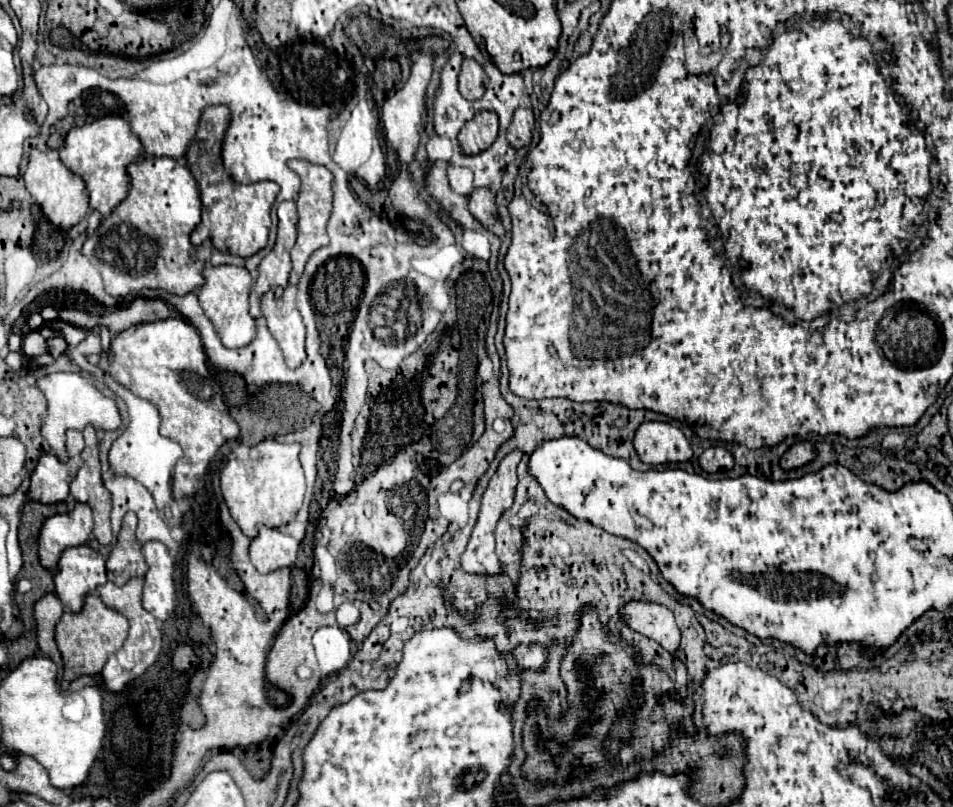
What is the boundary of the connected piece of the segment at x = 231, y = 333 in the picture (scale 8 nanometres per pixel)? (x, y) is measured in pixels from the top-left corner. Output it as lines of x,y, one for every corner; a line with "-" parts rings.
205,266
203,270
205,284
199,288
199,302
205,316
219,332
223,346
241,348
247,346
255,338
255,320
249,314
249,290
253,286
253,278
247,268
239,266

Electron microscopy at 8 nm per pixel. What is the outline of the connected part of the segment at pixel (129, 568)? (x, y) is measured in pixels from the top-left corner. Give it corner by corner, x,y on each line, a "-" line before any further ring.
127,512
123,518
121,532
117,536
117,544
111,550
107,558
107,576
115,584
125,584
129,578
135,576
145,576
147,564
141,554
141,544
135,538
135,528
137,528
137,516
133,512

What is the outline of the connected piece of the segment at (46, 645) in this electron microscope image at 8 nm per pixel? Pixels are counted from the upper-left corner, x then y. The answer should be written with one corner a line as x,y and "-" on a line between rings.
55,594
43,596
35,604
33,612
37,620
37,642
43,654
57,654
57,644
55,644
55,624
63,616
63,604

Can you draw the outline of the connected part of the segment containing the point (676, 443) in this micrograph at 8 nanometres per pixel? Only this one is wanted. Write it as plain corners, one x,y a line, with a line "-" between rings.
643,422
635,430
633,446
645,464
687,462
693,456
685,434
667,422

